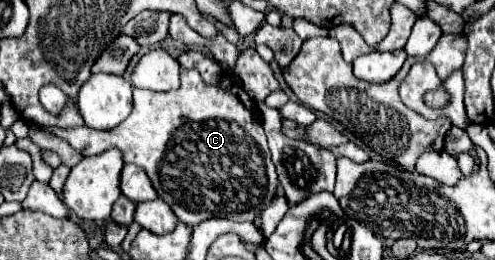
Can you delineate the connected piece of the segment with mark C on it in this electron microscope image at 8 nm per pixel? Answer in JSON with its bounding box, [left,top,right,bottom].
[19,68,278,226]

